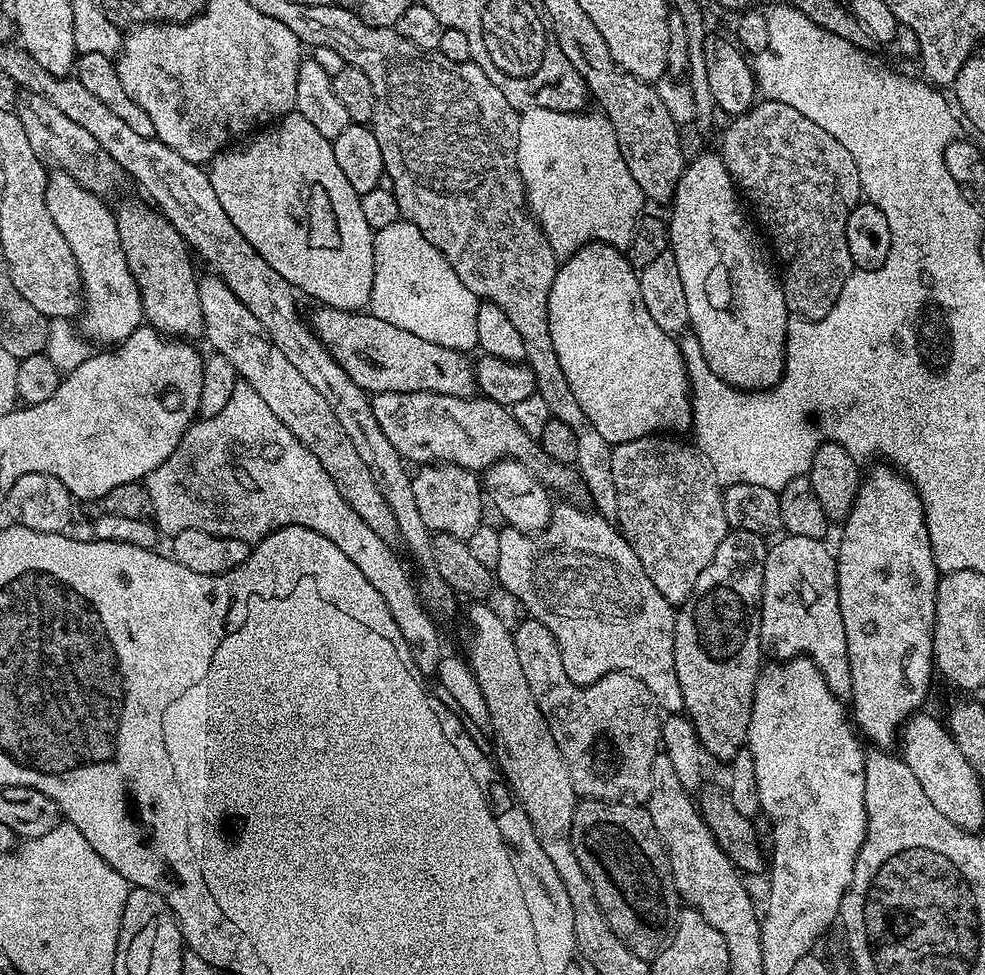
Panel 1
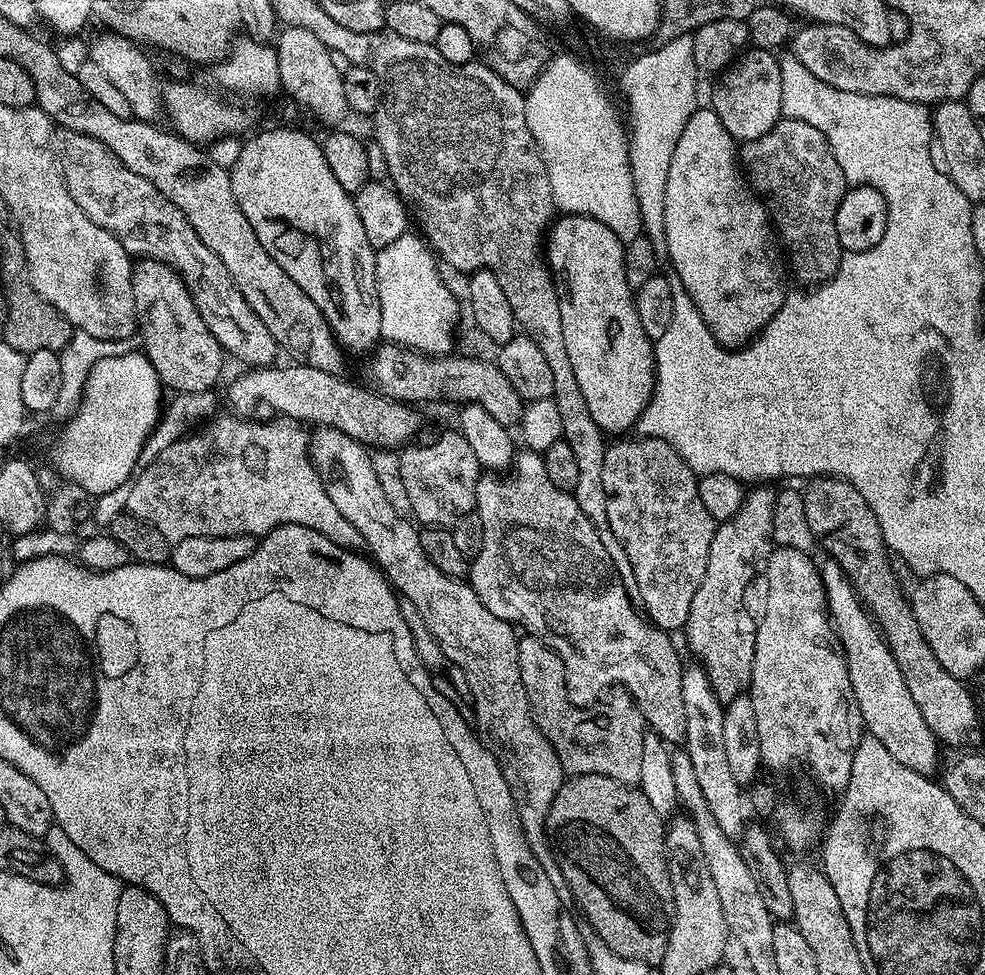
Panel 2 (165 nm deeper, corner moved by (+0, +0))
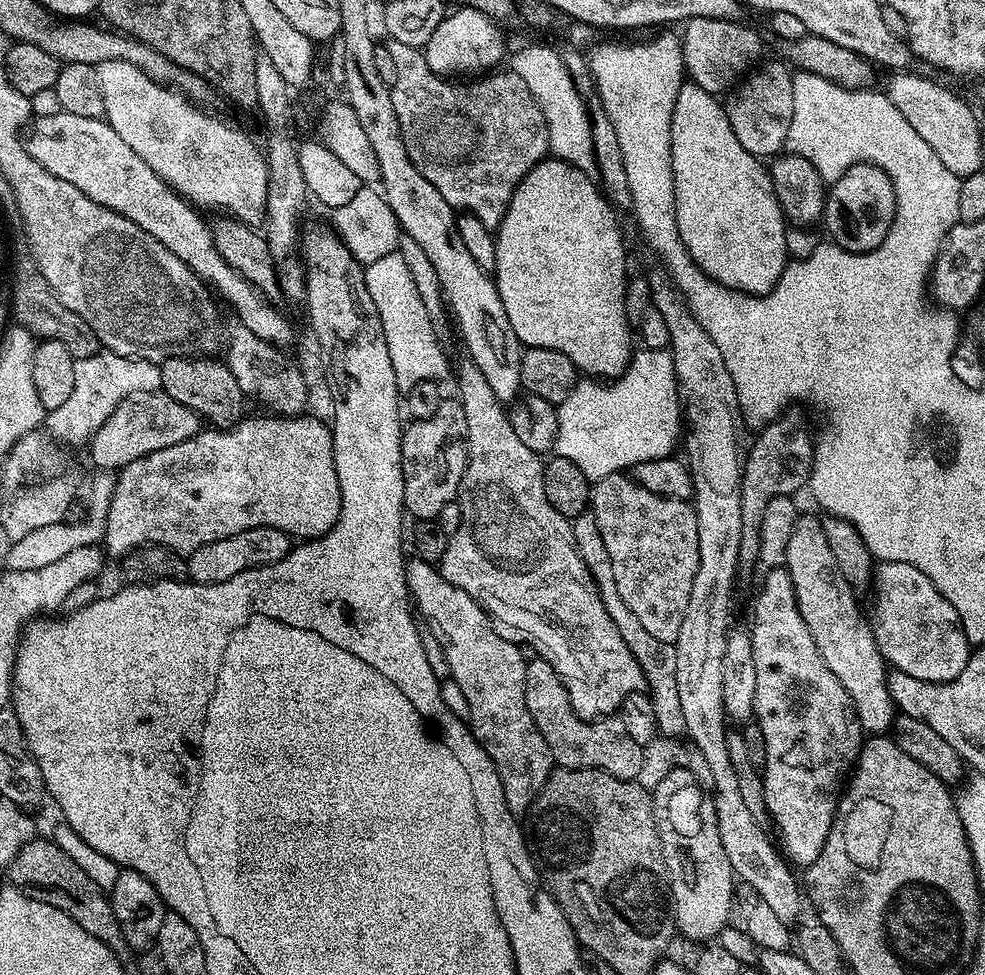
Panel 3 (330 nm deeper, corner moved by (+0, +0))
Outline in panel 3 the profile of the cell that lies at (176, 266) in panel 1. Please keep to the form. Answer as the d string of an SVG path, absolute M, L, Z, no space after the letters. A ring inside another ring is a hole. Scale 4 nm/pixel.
M169 358L159 365L161 370L161 386L162 390L170 398L174 398L174 402L182 402L182 406L186 406L190 410L194 410L197 416L208 420L209 425L215 426L217 429L230 428L233 424L241 419L244 404L246 405L246 397L244 392L238 386L238 382L234 378L234 374L228 369L227 363L223 359L220 360L192 360L196 358Z

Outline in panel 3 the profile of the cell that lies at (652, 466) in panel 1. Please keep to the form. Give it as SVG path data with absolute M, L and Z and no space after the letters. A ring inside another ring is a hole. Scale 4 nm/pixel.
M612 472L591 485L590 511L598 522L602 542L606 542L618 591L626 606L630 606L630 611L653 638L675 644L698 571L695 507L687 500L651 493L624 472Z

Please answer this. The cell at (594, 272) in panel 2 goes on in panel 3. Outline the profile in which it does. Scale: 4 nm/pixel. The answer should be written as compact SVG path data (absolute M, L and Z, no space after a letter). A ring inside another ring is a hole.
M545 158L516 187L506 214L494 232L494 279L502 306L506 306L506 318L510 318L510 326L521 345L558 350L588 378L621 376L632 361L634 351L634 332L623 308L626 250L616 215L617 209L589 173L565 160Z

